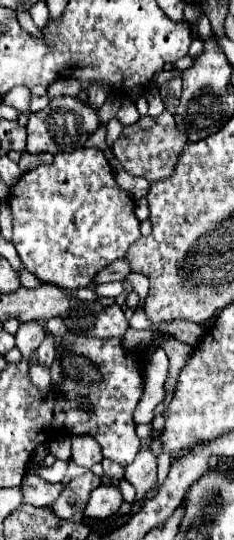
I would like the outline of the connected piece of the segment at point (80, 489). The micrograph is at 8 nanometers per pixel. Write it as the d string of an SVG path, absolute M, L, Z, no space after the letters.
M88 470L83 475L71 480L65 485L65 493L61 493L61 499L51 505L55 515L69 519L69 521L83 521L85 519L85 503L89 499L89 493L101 485L101 477L97 477Z

